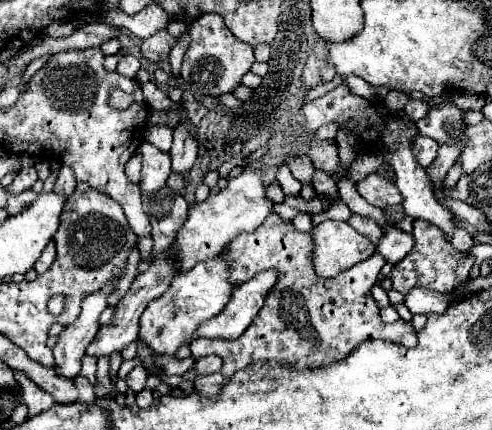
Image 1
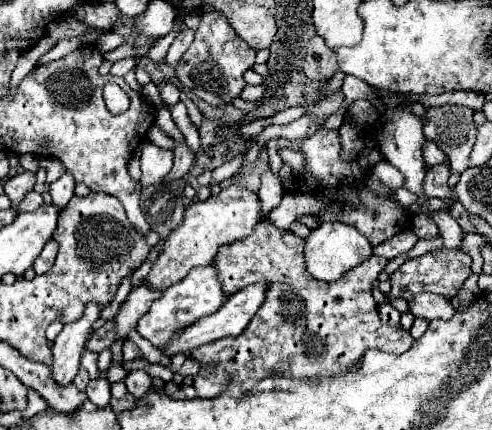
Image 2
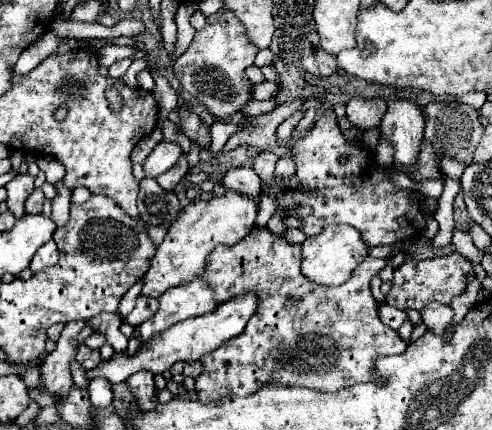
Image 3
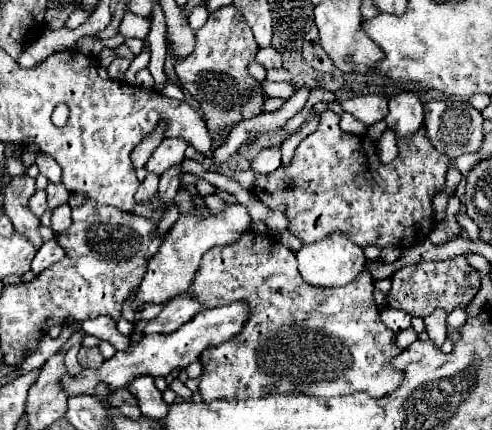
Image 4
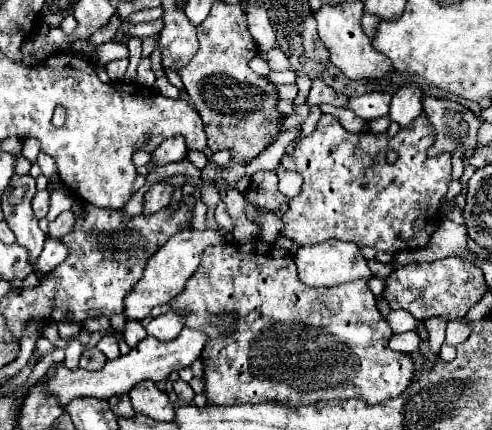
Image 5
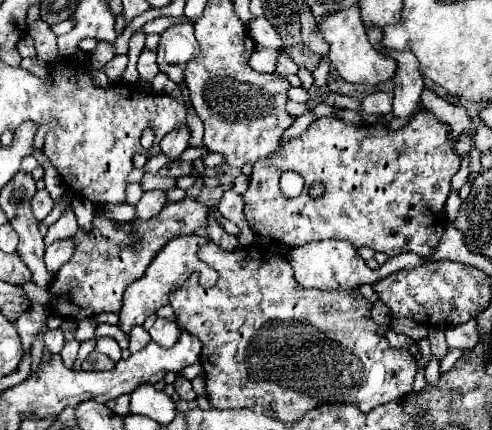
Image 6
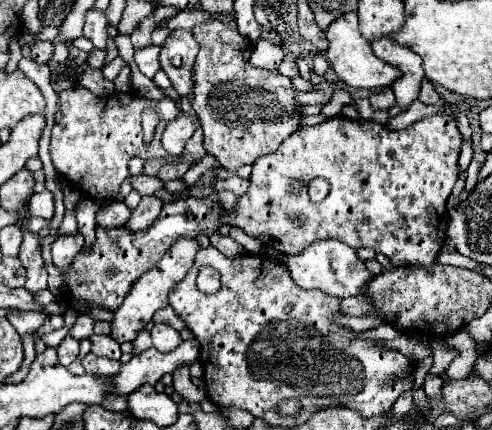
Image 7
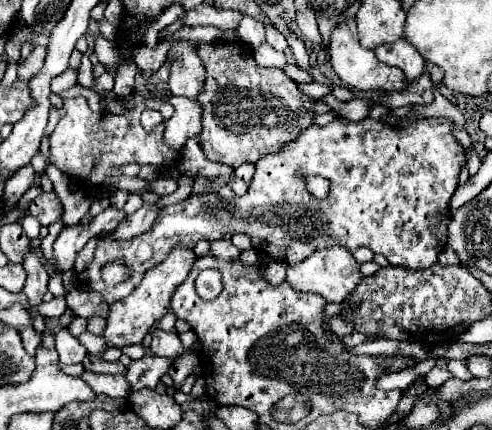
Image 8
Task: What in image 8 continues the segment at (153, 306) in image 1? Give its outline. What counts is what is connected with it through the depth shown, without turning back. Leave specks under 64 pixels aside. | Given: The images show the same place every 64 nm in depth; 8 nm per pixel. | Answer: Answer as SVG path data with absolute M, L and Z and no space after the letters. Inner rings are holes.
M154 330L152 332L152 344L150 344L152 354L156 356L164 356L164 358L178 358L184 354L184 346L178 338L178 334L172 332L162 332L162 330Z

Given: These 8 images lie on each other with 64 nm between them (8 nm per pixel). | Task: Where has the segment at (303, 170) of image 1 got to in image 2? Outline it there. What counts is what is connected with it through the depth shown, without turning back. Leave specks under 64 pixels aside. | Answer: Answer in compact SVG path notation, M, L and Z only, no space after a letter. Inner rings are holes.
M283 149L279 150L278 154L284 163L292 166L296 174L302 170L302 166L304 166L304 158L302 156L302 153L292 149Z

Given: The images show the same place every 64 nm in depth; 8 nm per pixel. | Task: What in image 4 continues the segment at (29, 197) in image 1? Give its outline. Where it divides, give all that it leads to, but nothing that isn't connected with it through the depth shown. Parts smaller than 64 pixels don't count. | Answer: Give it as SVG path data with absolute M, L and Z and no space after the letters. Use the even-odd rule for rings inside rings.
M38 190L32 198L30 198L30 210L40 218L44 212L46 212L46 192L44 190Z

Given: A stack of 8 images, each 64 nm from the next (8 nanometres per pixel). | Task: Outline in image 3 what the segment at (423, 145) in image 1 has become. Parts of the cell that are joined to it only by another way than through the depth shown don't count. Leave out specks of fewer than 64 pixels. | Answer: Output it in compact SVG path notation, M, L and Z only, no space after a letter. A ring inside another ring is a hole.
M442 158L442 170L444 170L444 174L446 176L452 176L452 178L460 178L462 176L462 172L464 172L464 168L466 168L466 164L460 164L458 160L450 160L450 158Z

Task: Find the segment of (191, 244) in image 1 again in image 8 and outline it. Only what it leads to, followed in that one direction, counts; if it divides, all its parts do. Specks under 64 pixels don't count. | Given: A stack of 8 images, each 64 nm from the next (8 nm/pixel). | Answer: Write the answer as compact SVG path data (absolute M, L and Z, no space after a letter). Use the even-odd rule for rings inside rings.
M178 246L168 254L168 258L162 264L158 264L156 268L150 268L144 274L142 284L128 298L124 298L116 304L110 304L110 312L106 318L108 324L106 324L106 330L102 332L102 338L106 340L106 344L112 348L140 344L144 340L144 336L150 332L150 328L154 326L154 322L170 312L172 292L176 292L180 282L184 282L188 278L192 264L194 264L194 250Z

